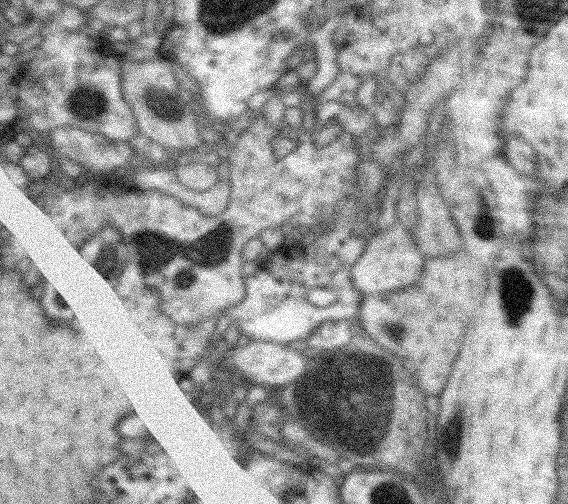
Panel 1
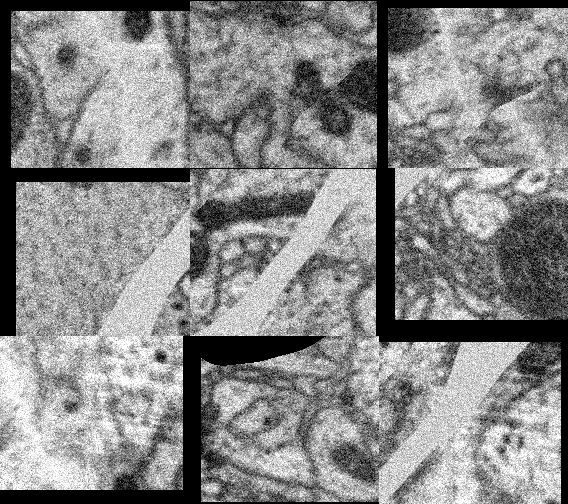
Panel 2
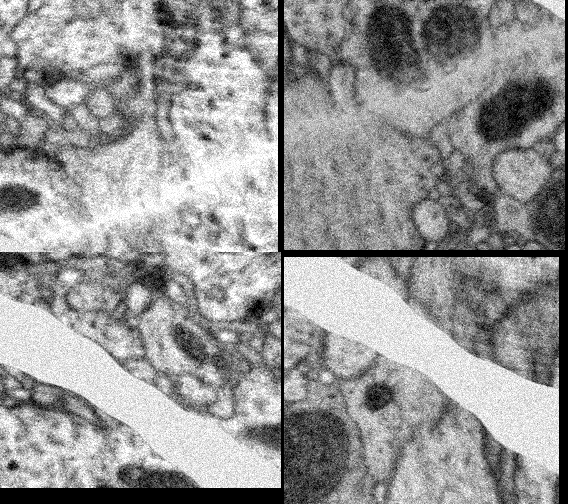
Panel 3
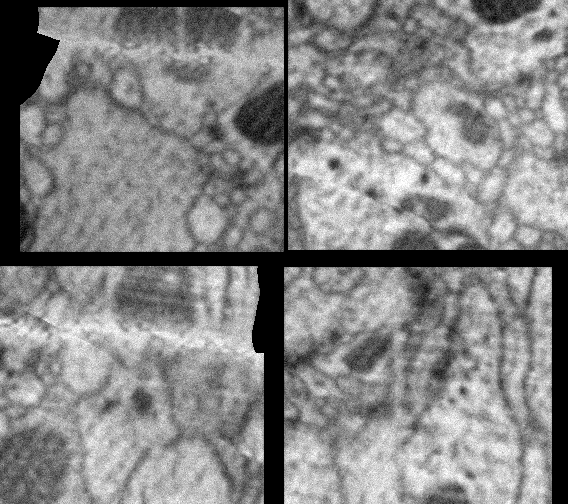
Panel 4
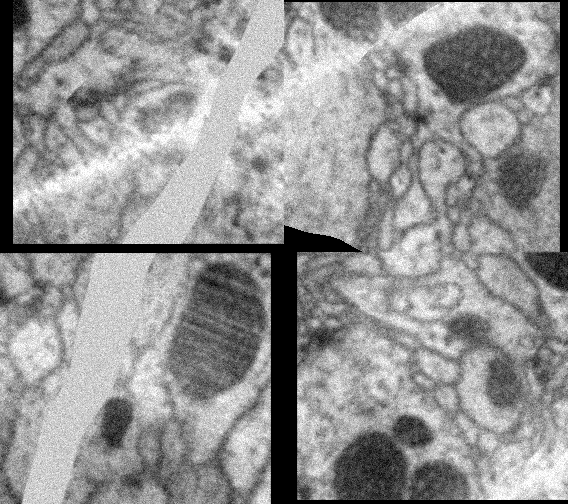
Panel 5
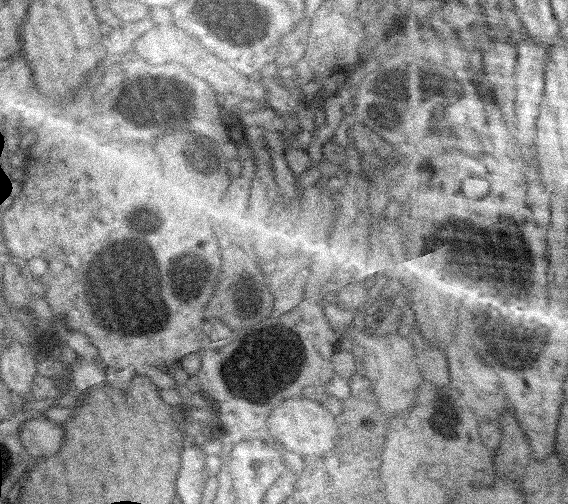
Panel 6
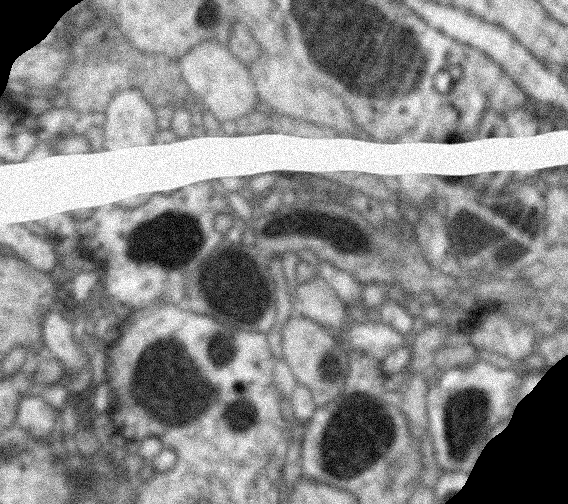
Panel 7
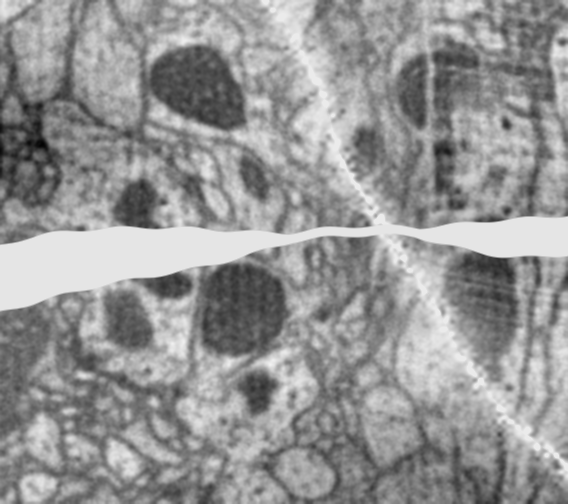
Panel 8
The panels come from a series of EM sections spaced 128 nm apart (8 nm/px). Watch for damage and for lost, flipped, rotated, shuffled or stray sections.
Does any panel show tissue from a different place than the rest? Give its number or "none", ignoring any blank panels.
none

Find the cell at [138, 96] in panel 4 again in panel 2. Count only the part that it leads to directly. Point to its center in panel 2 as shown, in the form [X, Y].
[252, 129]

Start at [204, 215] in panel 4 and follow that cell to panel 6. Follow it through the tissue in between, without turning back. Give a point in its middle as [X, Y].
[194, 473]

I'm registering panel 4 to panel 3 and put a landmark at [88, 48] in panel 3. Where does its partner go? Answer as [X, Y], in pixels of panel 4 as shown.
[337, 320]

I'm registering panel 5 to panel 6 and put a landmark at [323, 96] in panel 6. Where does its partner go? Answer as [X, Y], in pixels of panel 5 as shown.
[96, 93]

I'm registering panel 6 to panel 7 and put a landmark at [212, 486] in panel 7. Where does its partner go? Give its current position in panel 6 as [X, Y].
[63, 202]

